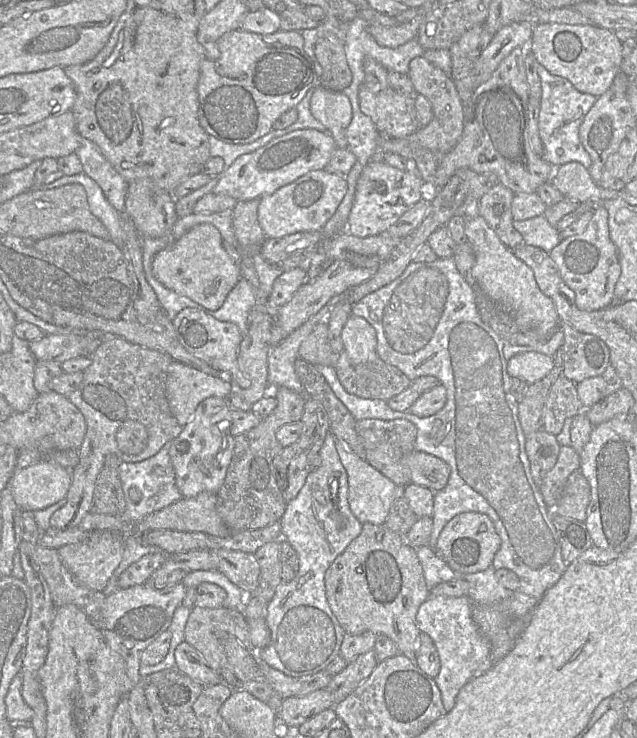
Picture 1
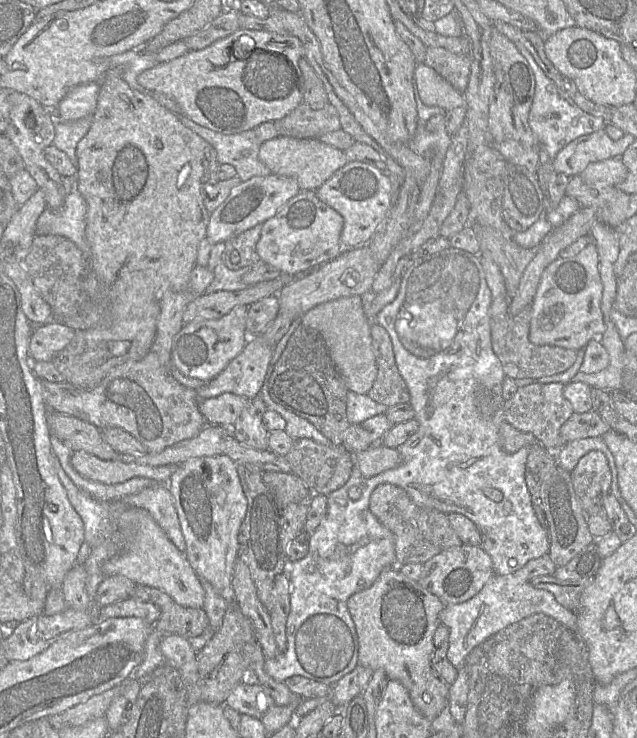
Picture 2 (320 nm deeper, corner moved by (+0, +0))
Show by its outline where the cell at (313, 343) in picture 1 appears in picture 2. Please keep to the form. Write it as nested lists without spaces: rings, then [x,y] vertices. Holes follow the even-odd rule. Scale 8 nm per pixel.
[[[361,296],[342,297],[319,304],[301,318],[301,325],[316,330],[322,336],[347,388],[359,394],[367,394],[377,376],[377,365],[372,349],[371,326],[367,321]]]

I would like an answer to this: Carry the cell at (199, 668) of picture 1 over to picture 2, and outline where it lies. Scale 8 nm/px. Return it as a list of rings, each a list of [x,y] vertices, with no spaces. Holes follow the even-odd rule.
[[[245,681],[233,688],[225,704],[240,715],[246,714],[260,720],[271,707],[277,705],[267,688]]]

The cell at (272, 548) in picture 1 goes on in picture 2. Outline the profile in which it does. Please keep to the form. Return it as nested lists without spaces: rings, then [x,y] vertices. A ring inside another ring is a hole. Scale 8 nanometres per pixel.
[[[286,572],[278,574],[273,582],[273,586],[265,604],[274,633],[274,638],[278,649],[284,652],[287,647],[286,623],[290,613],[290,578]]]

